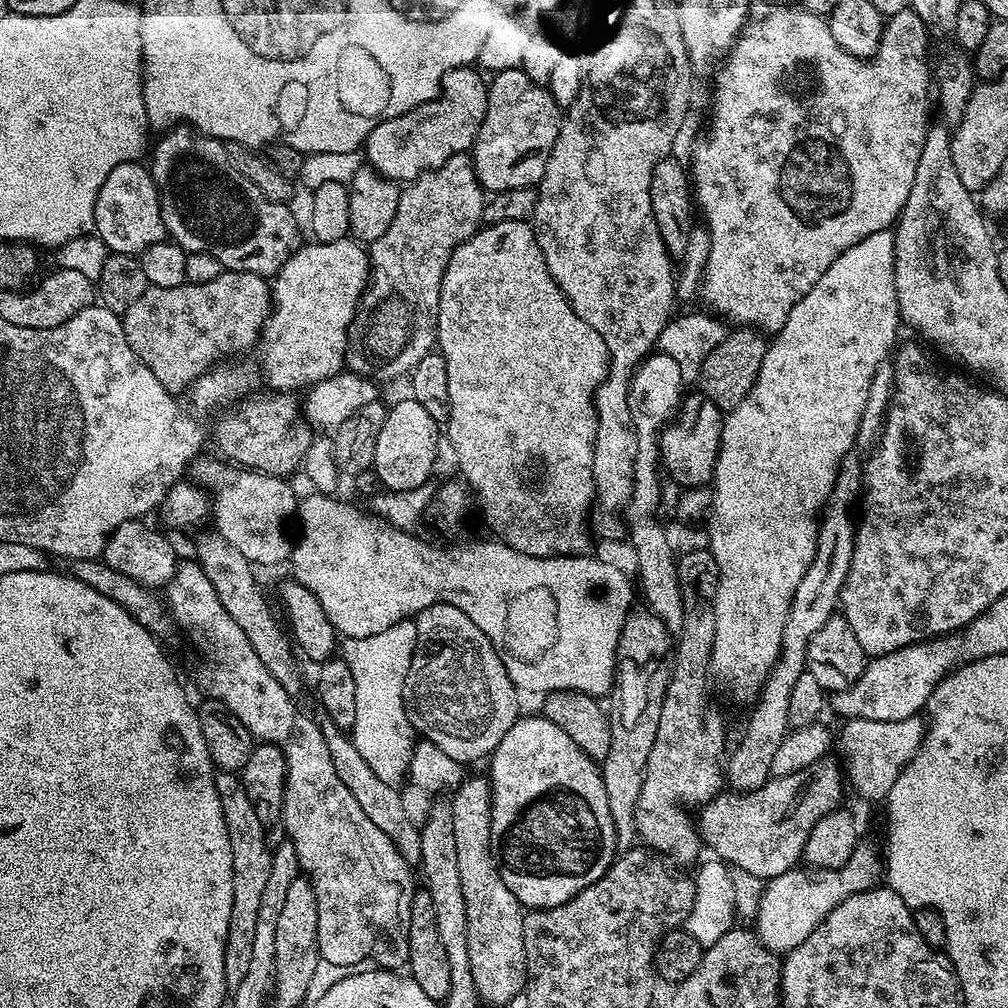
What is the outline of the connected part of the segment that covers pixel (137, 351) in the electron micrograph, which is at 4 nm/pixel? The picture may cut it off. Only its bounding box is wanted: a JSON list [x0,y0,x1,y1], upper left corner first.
[122,270,270,394]

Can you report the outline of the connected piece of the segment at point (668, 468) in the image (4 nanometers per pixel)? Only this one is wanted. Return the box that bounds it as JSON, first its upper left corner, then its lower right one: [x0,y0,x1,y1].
[660,390,725,489]

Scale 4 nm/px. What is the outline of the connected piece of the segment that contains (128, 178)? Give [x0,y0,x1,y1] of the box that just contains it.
[94,163,166,257]

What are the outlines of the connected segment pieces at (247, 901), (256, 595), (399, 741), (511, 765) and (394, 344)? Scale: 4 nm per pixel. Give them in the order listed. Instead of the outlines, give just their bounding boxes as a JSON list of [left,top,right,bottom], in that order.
[[216,771,272,990],[194,530,304,698],[342,618,416,786],[486,714,618,909],[344,154,486,382]]

